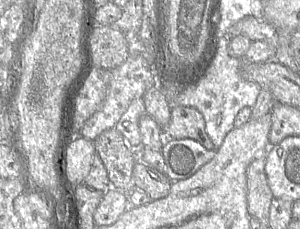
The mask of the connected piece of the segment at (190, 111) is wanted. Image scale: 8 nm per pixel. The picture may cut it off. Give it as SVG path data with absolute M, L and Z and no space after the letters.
M173 106L171 120L164 133L165 140L190 138L208 150L217 150L206 132L203 115L194 107Z

